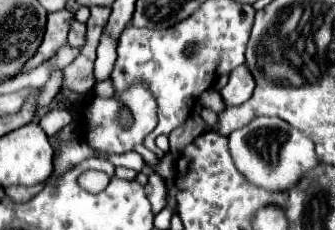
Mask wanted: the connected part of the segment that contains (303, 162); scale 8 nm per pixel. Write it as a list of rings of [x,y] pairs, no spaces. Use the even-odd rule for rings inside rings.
[[[255,117],[239,131],[233,131],[229,135],[229,151],[237,171],[243,171],[245,179],[255,183],[255,187],[267,191],[287,191],[319,165],[313,141],[279,117]]]

